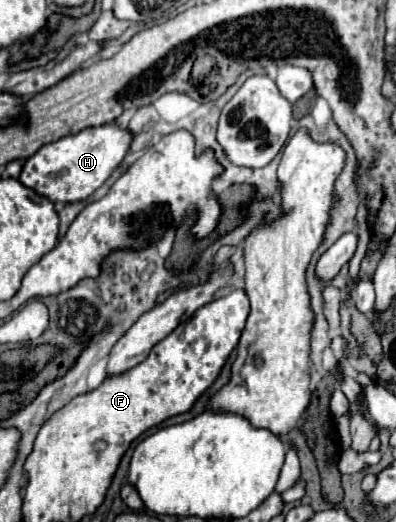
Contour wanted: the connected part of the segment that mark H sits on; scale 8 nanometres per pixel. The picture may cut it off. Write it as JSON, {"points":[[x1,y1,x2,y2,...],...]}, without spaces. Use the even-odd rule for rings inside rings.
{"points":[[115,122,97,126,97,128,85,128,73,136,59,138,57,142,41,146,37,154,29,156,23,162,19,182,31,190,35,190,39,196,49,198,51,202,81,202,87,200,99,186,103,186,109,176,115,172,115,168,123,162,123,158,129,152,131,134,123,128,119,128]]}

